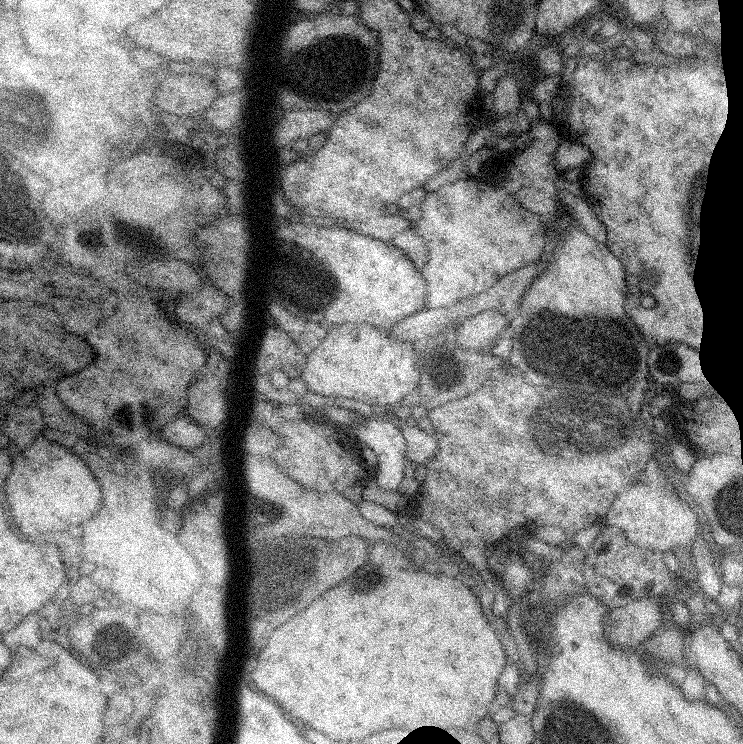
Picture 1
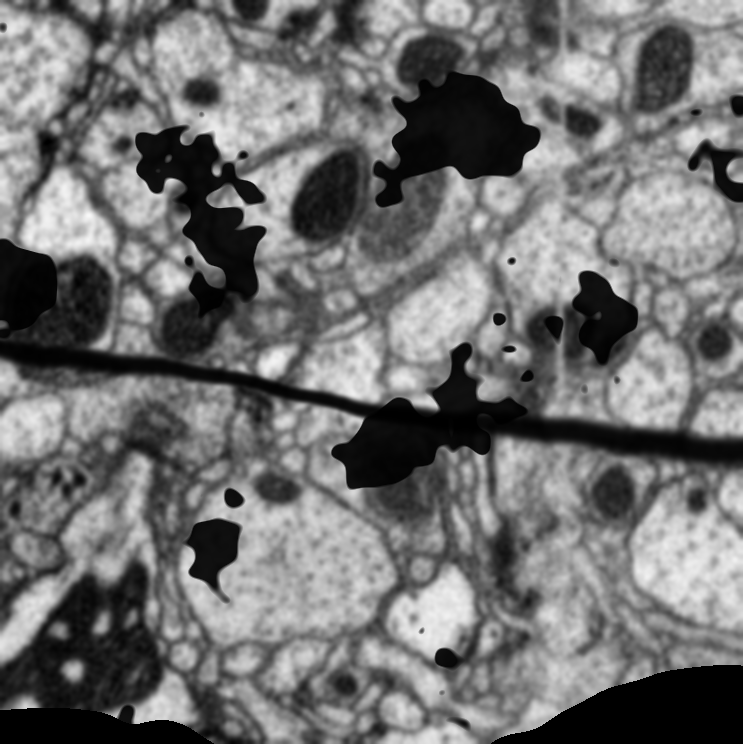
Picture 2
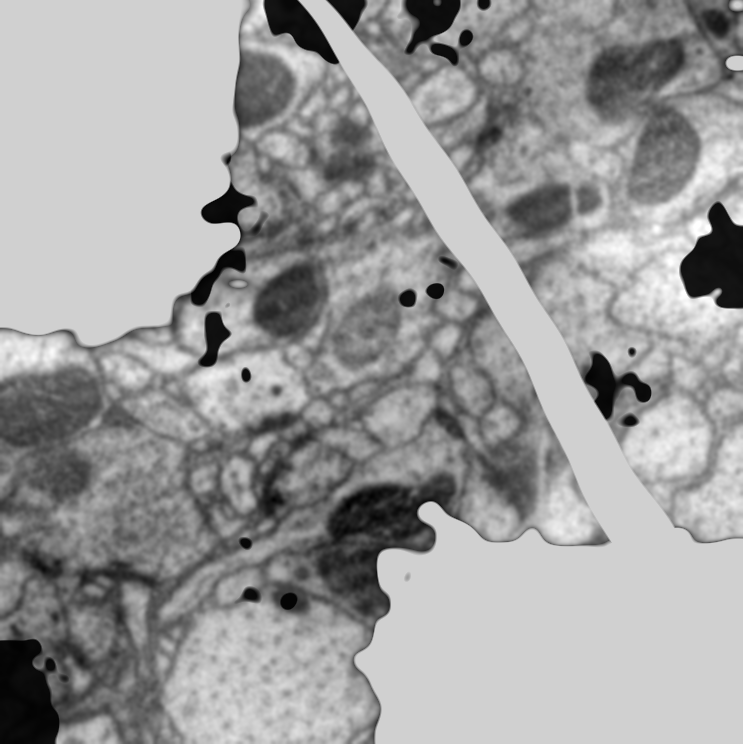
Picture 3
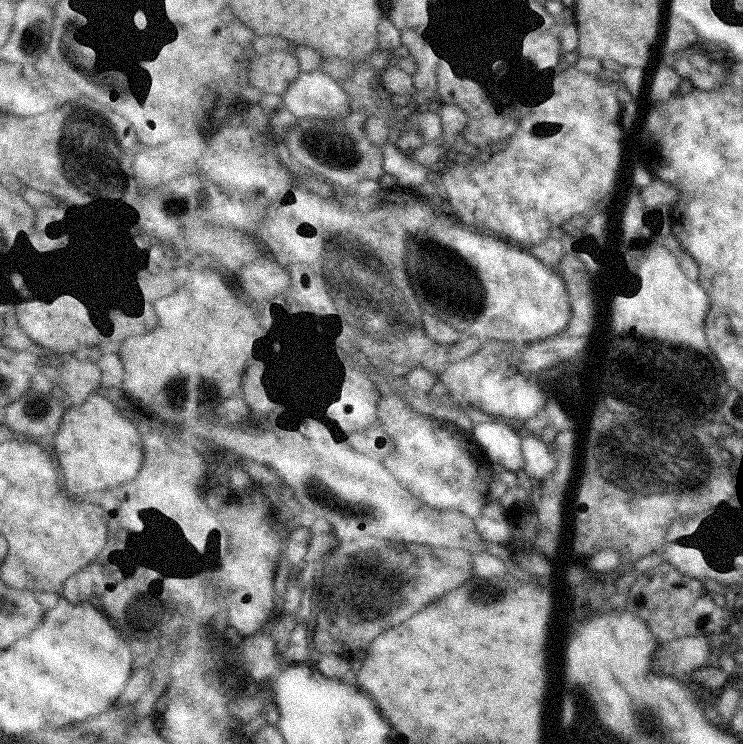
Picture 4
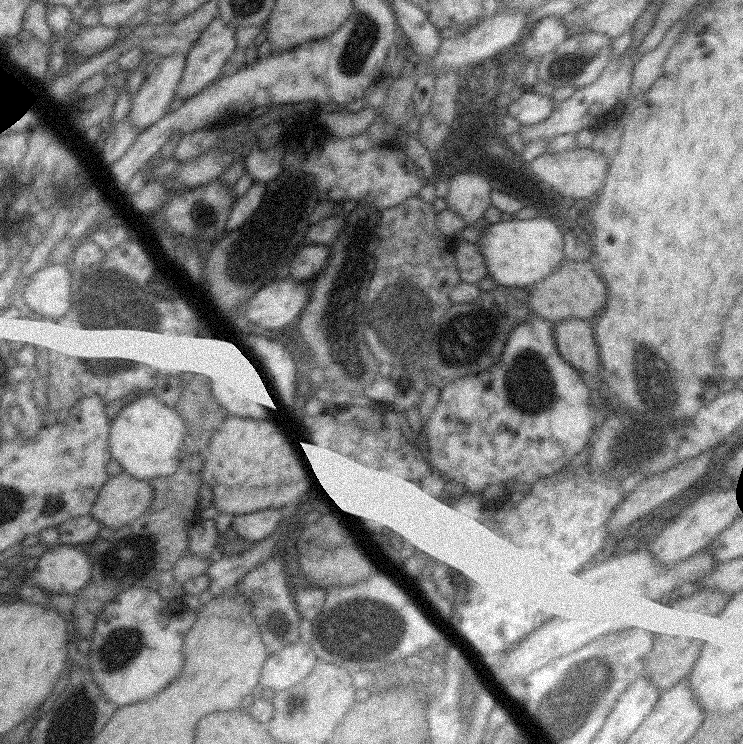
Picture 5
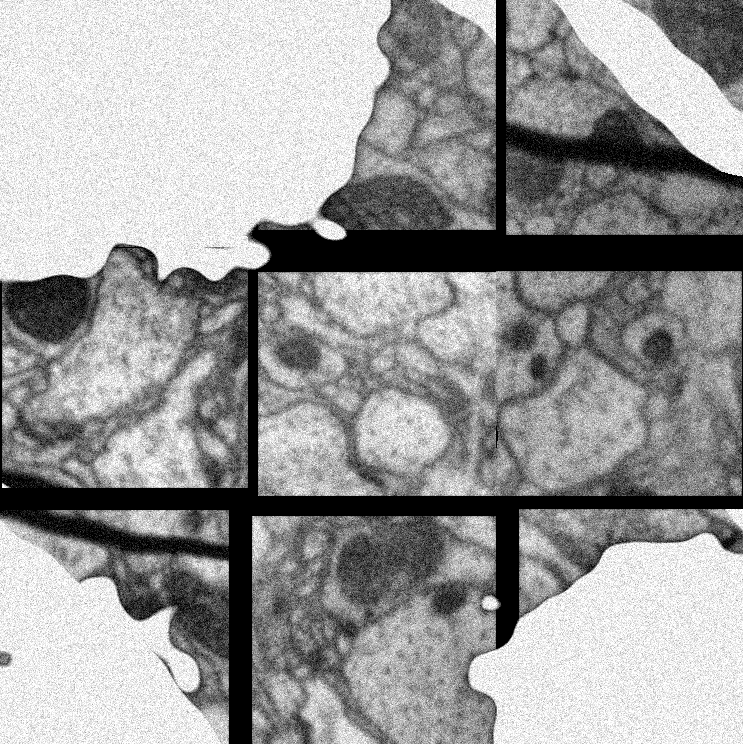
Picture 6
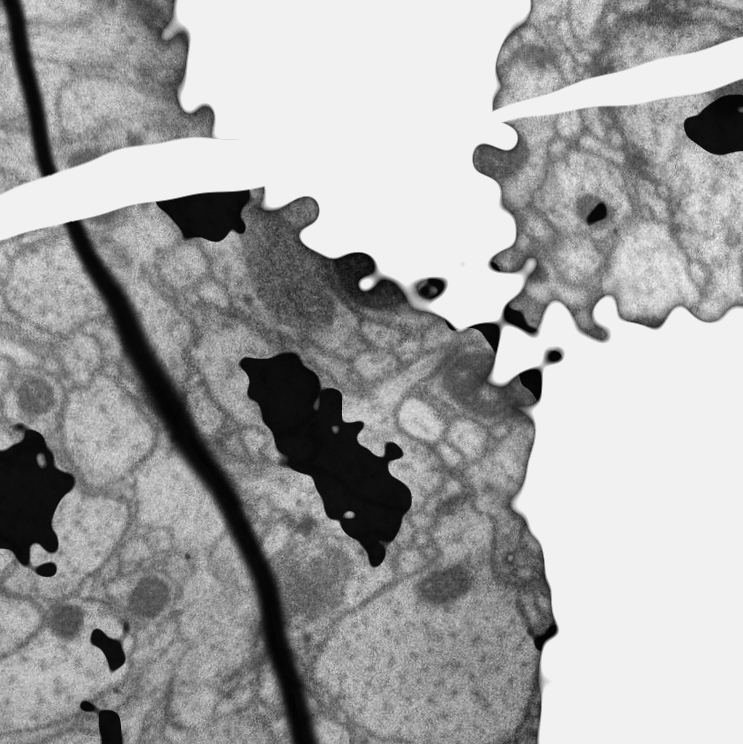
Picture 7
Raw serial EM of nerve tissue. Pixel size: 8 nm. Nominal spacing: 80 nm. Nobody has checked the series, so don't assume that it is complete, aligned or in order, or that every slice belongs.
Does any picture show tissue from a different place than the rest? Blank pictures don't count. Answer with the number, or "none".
5

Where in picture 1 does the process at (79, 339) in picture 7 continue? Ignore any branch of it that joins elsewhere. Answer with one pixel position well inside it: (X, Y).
(21, 425)

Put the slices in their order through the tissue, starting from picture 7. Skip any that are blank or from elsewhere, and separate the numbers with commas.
7, 2, 4, 1, 3, 6

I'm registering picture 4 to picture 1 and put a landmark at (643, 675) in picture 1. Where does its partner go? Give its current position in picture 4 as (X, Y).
(671, 712)

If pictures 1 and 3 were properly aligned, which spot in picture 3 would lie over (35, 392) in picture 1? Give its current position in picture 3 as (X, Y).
(674, 337)

